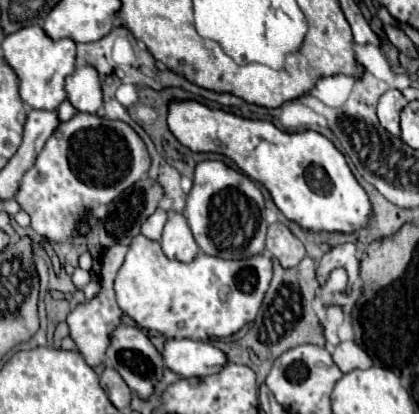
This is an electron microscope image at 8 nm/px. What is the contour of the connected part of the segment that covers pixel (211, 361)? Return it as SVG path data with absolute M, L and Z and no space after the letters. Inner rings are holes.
M170 339L160 353L164 365L182 377L206 377L218 373L226 363L218 347L192 339Z

